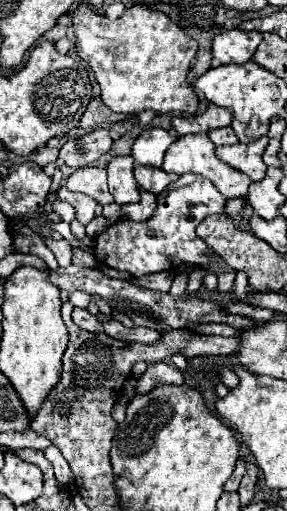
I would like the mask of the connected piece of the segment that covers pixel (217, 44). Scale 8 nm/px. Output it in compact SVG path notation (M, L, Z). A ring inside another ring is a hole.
M229 29L213 39L213 57L227 65L227 63L245 63L253 57L257 45L261 43L259 31L241 31Z

